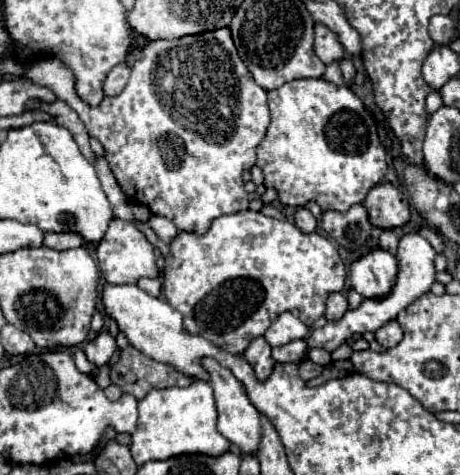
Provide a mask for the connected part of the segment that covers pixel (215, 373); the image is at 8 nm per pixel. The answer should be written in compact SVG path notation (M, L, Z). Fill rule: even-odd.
M206 359L202 361L202 365L206 365L206 371L210 373L210 385L214 389L214 397L216 397L216 407L218 407L218 431L234 445L238 445L240 453L244 457L256 457L258 455L258 447L262 441L262 423L260 423L260 413L256 411L256 407L248 401L242 385L238 383L238 379L224 369L222 365L218 365L214 359Z

